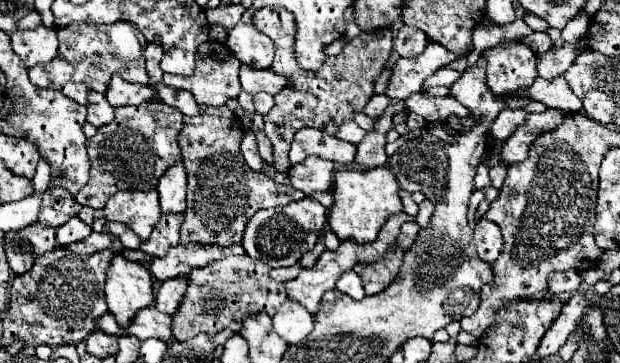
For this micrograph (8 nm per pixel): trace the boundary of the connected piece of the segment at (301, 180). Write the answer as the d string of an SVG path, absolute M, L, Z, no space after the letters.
M307 157L305 161L293 165L289 169L289 175L275 173L275 181L301 189L307 197L311 197L317 191L331 189L333 173L335 173L335 163L321 157Z

